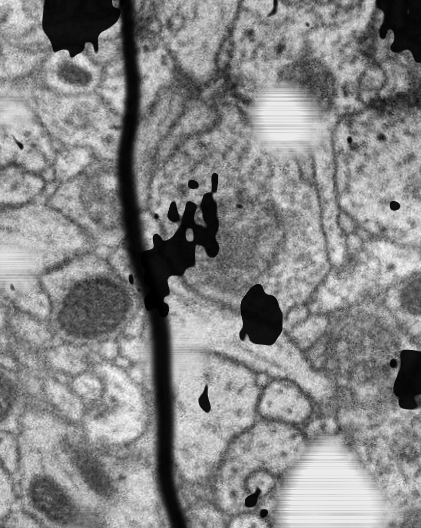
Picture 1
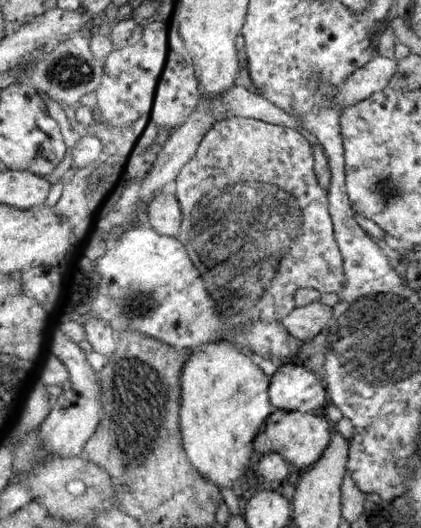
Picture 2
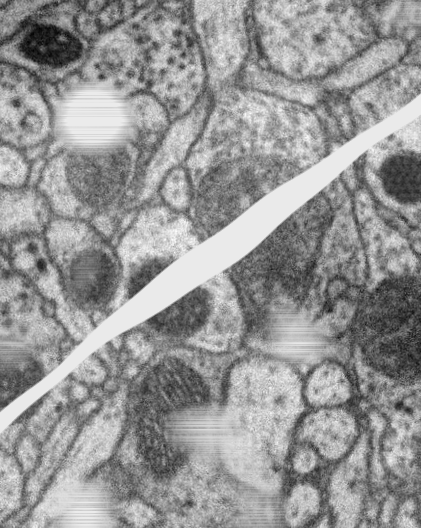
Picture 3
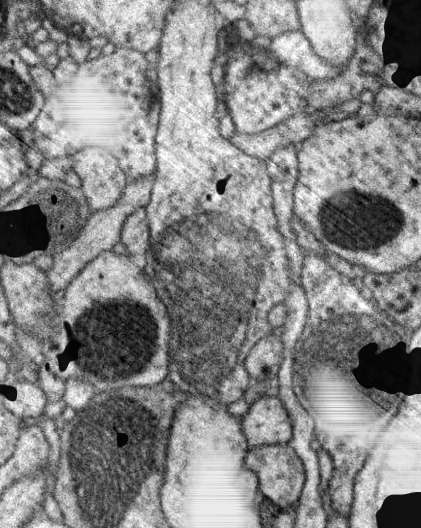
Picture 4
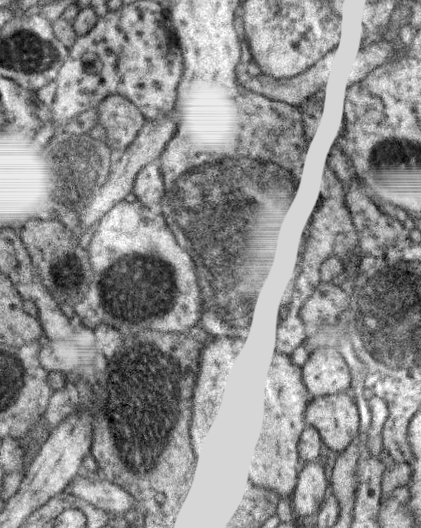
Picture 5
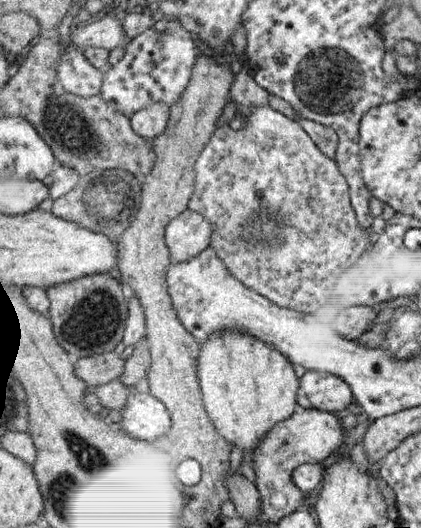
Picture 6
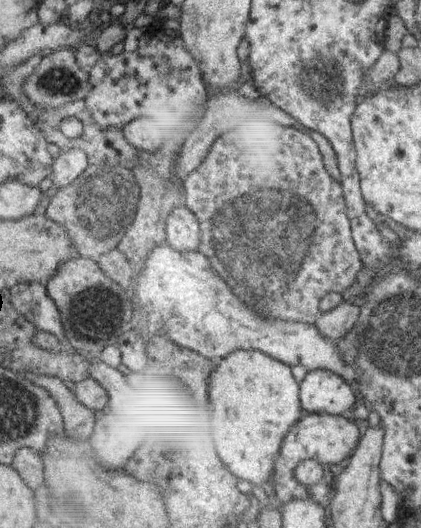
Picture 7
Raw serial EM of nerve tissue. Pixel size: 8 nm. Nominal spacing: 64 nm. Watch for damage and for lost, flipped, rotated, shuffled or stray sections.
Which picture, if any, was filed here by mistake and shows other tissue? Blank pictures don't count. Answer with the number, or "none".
none

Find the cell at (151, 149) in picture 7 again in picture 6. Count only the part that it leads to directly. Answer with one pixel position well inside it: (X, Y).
(152, 121)

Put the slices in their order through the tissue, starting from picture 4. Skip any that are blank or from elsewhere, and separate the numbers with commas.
4, 5, 3, 2, 7, 1, 6

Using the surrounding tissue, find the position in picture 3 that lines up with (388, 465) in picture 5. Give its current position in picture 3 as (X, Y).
(390, 478)

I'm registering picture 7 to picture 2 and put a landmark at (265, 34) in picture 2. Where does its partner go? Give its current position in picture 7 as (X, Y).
(269, 39)

